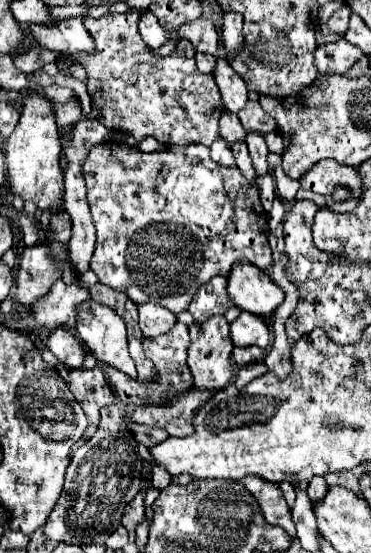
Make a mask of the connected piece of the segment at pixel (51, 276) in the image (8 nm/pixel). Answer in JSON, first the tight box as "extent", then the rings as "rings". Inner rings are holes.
{"extent":[17,243,75,305],"rings":[[[61,243],[27,247],[19,255],[17,265],[17,301],[23,305],[33,305],[57,279],[63,283],[73,283],[73,269],[75,267],[67,257],[67,247]],[[53,257],[61,259],[61,265],[59,261],[53,261]]]}

